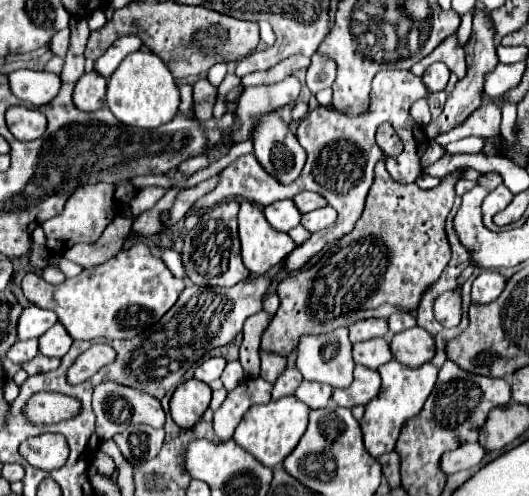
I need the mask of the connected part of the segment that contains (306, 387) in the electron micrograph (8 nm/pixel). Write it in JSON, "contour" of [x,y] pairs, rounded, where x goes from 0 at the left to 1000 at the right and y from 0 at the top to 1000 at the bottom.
{"contour":[[[571,770],[556,794],[563,806],[571,806],[582,823],[597,827],[597,823],[616,823],[628,798],[628,782],[620,774],[605,774],[605,770]]]}

